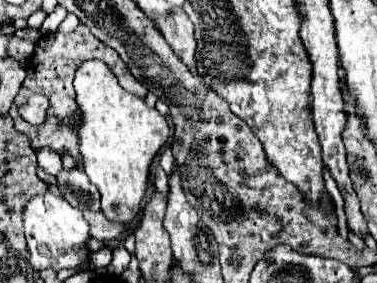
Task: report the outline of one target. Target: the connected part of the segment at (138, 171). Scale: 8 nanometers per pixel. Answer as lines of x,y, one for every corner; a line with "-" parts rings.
92,59
80,65
76,69
74,89
76,103
82,109
78,133
84,173
102,195
102,213
110,221
128,225
140,215
140,205
148,191
150,165
166,145
170,125
156,109
150,109
140,97
122,89
104,61

